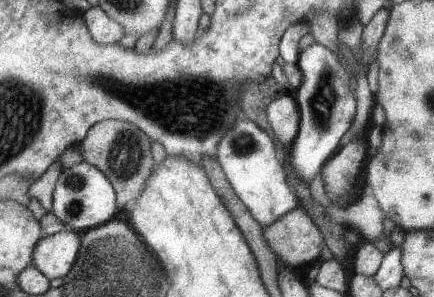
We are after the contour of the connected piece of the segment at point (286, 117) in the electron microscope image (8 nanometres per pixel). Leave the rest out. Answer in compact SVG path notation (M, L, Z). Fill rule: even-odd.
M284 94L273 100L266 109L267 119L272 125L277 142L286 147L296 138L300 115L295 97Z

